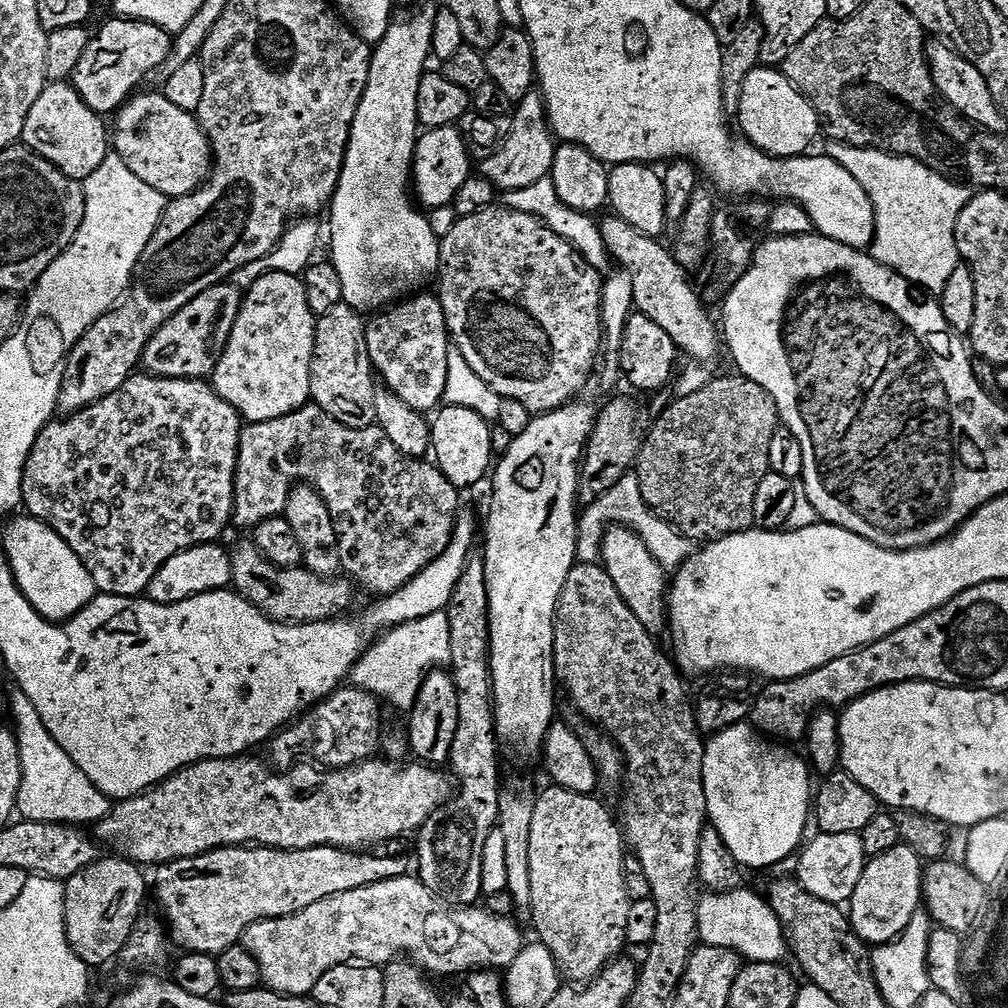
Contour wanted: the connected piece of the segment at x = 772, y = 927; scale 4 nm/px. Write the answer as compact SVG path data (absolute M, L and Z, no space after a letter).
M709 891L699 897L698 924L700 940L710 948L725 948L739 952L745 961L753 964L778 964L790 956L788 937L784 923L774 914L771 903L756 892L728 892L719 894Z

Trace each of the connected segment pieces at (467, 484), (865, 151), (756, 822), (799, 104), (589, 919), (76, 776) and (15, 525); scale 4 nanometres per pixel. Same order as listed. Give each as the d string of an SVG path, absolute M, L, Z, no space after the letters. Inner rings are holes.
M444 406L435 413L431 421L431 451L436 454L434 463L449 482L458 490L472 488L484 475L489 475L494 464L492 451L493 425L483 420L474 410ZM489 467L489 468L488 468ZM488 472L488 473L487 473Z
M839 142L829 145L829 148L826 148L827 155L837 160L846 170L850 170L854 178L858 178L858 186L866 190L876 210L876 239L870 245L871 255L875 256L880 264L886 264L893 272L905 276L909 284L919 286L932 294L943 293L961 263L960 251L956 249L956 223L960 211L969 202L969 189L959 188L961 185L957 181L939 176L933 168L927 168L922 162L911 160L909 156L892 156L876 148L855 148Z
M748 722L735 724L726 730L715 733L715 735L713 735L704 745L704 785L706 786L708 819L711 827L725 840L726 846L728 846L730 852L734 854L734 858L736 858L738 863L748 870L750 870L750 868L768 868L771 864L780 864L791 854L792 851L795 850L796 847L799 849L801 847L800 839L803 838L804 831L808 828L808 820L810 824L810 817L814 812L814 784L812 788L813 773L810 771L809 761L805 759L803 755L800 755L801 757L795 756L790 749L784 747L788 746L781 746L779 743L765 738L751 723Z
M761 66L752 71L743 87L740 107L740 128L743 139L768 156L791 160L805 155L816 139L822 136L822 121L814 106L784 77L783 71L772 66Z
M549 787L549 792L537 795L536 809L534 810L534 822L530 822L530 886L532 887L532 918L531 927L536 927L539 943L544 944L554 954L556 964L560 967L561 973L568 976L572 982L591 982L621 955L620 952L626 948L628 939L626 938L626 918L630 914L630 906L633 899L628 894L628 883L624 877L624 861L626 859L626 841L621 828L614 817L608 813L608 808L602 801L596 800L595 795L583 796L574 794L574 790L565 788Z
M19 690L10 696L10 717L16 725L14 731L20 742L20 757L24 767L24 781L20 787L20 797L16 803L19 815L24 820L33 820L39 824L71 824L73 826L95 825L107 818L114 804L107 796L103 796L86 774L74 761L54 742L50 730L42 722L38 710L34 710L34 702L26 698Z
M20 515L7 521L8 529L4 532L2 544L2 551L8 555L8 564L12 568L16 585L40 616L53 622L67 622L96 599L96 584L78 554L70 550L66 541L49 524L44 524L34 516Z

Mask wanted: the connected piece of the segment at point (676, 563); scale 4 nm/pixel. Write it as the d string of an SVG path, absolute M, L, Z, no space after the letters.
M632 474L624 477L608 495L587 505L579 517L579 522L580 537L576 543L576 555L586 564L594 564L601 559L604 536L610 526L628 528L636 532L638 538L646 542L650 554L654 554L654 558L666 570L676 570L687 564L694 552L693 541L683 536L670 522L652 512L651 506L642 498L639 479Z

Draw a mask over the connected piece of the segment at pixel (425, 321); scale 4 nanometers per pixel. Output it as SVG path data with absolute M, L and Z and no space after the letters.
M428 294L415 295L371 317L367 321L367 350L373 369L386 382L385 387L410 408L428 414L444 399L450 374L452 339L439 297L424 295Z

